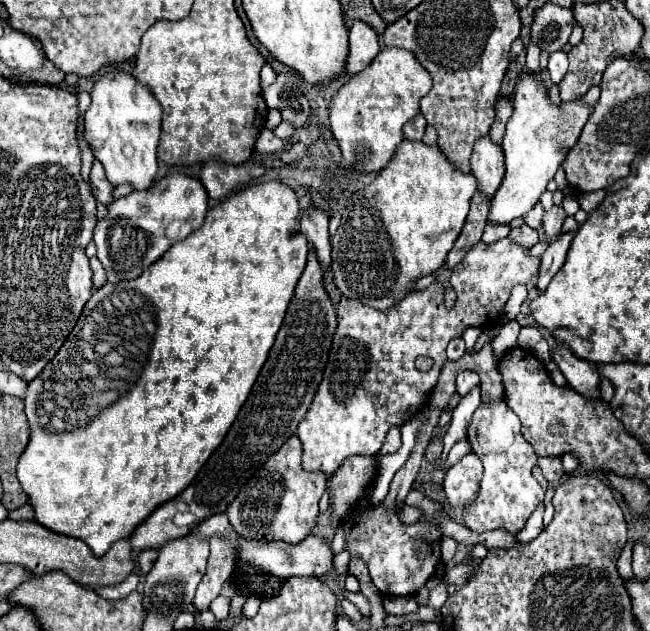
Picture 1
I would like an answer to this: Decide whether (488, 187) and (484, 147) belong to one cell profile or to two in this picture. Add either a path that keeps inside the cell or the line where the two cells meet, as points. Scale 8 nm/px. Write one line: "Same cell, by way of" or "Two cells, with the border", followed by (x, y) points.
Same cell, by way of (486, 182)

